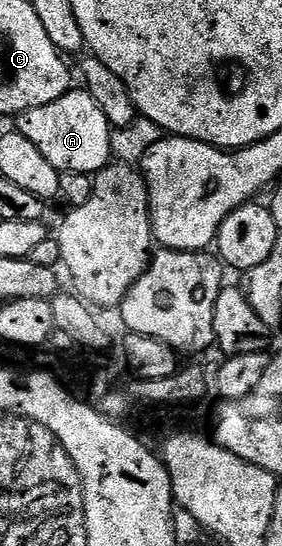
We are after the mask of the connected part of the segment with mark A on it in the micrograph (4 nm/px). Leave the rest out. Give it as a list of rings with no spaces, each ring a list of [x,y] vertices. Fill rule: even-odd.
[[[75,87],[71,92],[61,95],[61,99],[53,99],[53,103],[45,103],[45,107],[33,107],[29,111],[18,114],[17,131],[53,163],[60,173],[101,172],[105,166],[112,164],[111,124],[105,119],[105,111],[97,107],[97,99],[89,95],[86,88]]]

